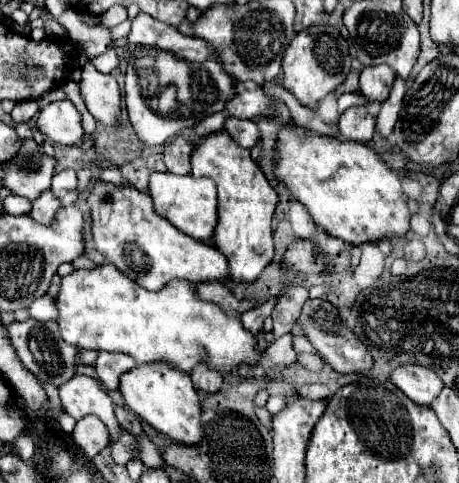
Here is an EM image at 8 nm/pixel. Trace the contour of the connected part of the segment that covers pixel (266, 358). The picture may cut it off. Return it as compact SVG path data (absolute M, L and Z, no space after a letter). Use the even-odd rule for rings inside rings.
M287 334L287 336L281 336L281 338L275 338L271 342L271 346L265 350L261 362L253 368L253 374L255 378L263 378L267 372L271 370L279 370L279 368L285 368L285 366L291 366L297 362L297 350L293 348L293 336Z

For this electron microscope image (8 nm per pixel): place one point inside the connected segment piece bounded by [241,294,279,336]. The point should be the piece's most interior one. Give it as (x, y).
(253, 320)

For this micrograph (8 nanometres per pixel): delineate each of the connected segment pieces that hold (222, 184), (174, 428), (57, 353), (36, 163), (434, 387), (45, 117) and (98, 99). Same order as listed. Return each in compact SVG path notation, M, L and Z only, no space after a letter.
M227 130L203 136L191 154L191 176L209 176L217 184L219 224L215 228L215 246L225 254L231 268L231 280L253 282L273 258L271 218L277 204L277 192L267 182L259 164L247 148L241 148Z
M139 364L133 372L123 376L119 386L125 404L129 410L139 416L143 422L153 426L157 432L169 436L177 444L195 446L203 440L203 424L201 424L201 402L197 390L189 376L183 372L175 372L175 368L167 368L167 364Z
M25 320L25 322L13 322L9 326L9 336L17 348L17 354L21 358L21 362L41 380L41 382L51 382L55 386L65 384L67 380L71 380L75 376L75 366L77 366L77 356L79 356L79 348L67 344L61 338L59 332L59 324L57 320L49 320L49 322L39 322L39 320Z
M23 140L19 154L3 164L3 172L3 182L13 194L37 200L51 188L55 160L45 156L35 140Z
M407 364L391 372L391 382L415 404L429 406L439 392L443 390L443 382L433 368Z
M69 100L53 102L47 108L43 108L37 118L37 126L41 134L47 136L47 140L63 146L79 144L85 134L81 114Z
M87 62L81 68L79 92L87 110L95 116L95 120L107 126L115 126L119 122L121 92L117 80L111 74L101 74L95 70L91 62Z

